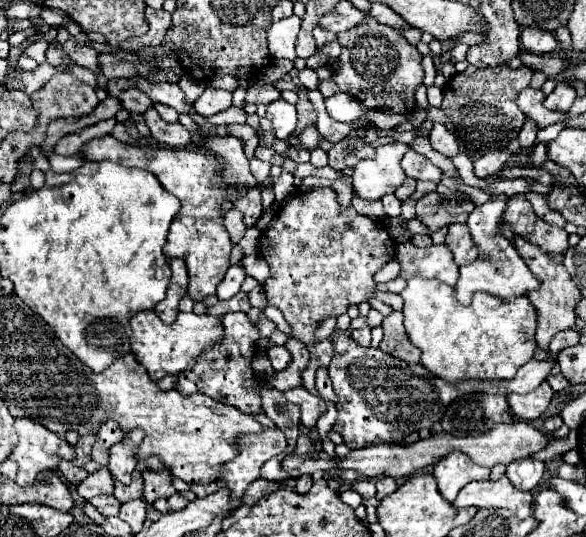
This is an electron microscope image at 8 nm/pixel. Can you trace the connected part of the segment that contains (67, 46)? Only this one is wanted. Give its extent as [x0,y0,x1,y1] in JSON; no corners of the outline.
[61,37,101,75]

